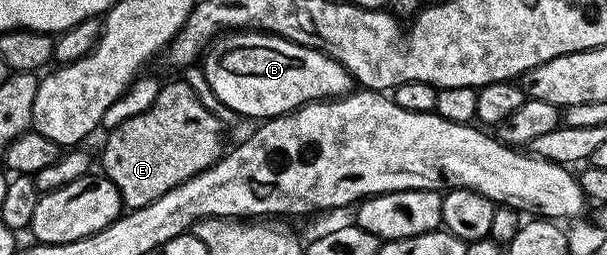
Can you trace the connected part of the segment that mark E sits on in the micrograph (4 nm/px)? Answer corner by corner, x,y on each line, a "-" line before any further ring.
186,80
171,81
160,88
157,99
153,99
153,107
149,111
141,111
141,115
133,115
133,119
125,119
117,128
106,135
107,142
103,145
102,176
108,177
117,187
124,206
128,210
140,209
165,195
173,187
185,183
190,177
196,177
211,165
217,164
225,152
223,145
223,125
220,118
211,113
201,103
201,99
189,87

